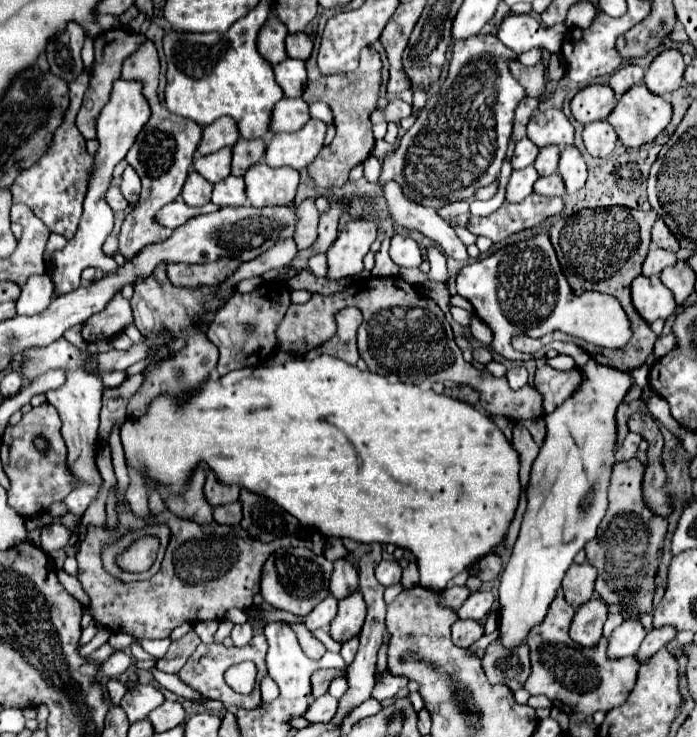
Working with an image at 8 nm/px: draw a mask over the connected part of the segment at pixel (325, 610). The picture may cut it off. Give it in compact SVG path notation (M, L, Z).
M329 595L305 617L305 625L309 631L327 627L331 623L331 619L335 617L335 613L337 613L337 599L333 599L333 595Z

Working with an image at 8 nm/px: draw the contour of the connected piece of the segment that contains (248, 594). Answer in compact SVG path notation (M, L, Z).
M117 497L118 526L115 529L87 525L87 535L79 545L77 579L83 591L89 595L89 611L95 621L113 633L127 633L139 639L165 639L181 623L197 623L217 619L221 621L229 609L249 609L253 595L259 593L259 573L267 557L285 545L297 545L303 539L303 531L297 535L285 535L273 543L261 543L249 537L243 527L229 527L219 523L197 525L191 519L163 511L144 519L147 524L167 523L171 527L171 541L161 563L161 569L149 581L121 583L111 577L101 565L103 546L115 543L124 535L140 529L139 518L133 514L127 501Z

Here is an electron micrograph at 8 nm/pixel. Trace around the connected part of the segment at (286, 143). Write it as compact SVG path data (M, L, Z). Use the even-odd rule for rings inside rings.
M309 119L295 133L275 133L265 151L265 163L271 167L307 167L323 147L327 125L319 119Z

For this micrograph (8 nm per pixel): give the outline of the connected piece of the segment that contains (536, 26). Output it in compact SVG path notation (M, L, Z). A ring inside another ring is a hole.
M509 13L497 29L497 39L505 47L515 51L517 55L521 55L533 47L557 53L561 49L565 33L567 33L567 27L563 23L555 25L555 27L543 27L531 15Z

